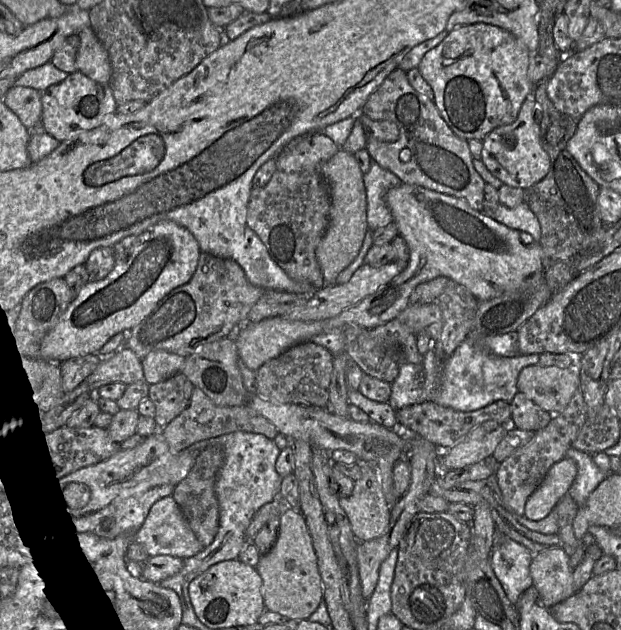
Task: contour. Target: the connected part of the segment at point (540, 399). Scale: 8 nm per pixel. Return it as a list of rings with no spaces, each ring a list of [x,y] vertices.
[[[529,365],[517,378],[518,391],[552,415],[566,408],[579,386],[579,374],[575,368]]]

